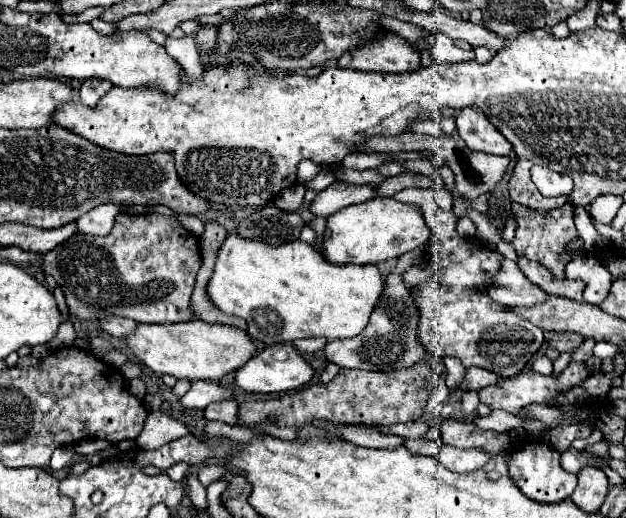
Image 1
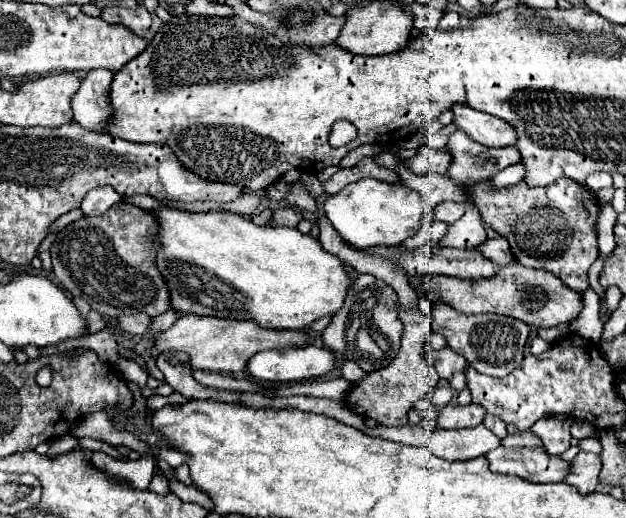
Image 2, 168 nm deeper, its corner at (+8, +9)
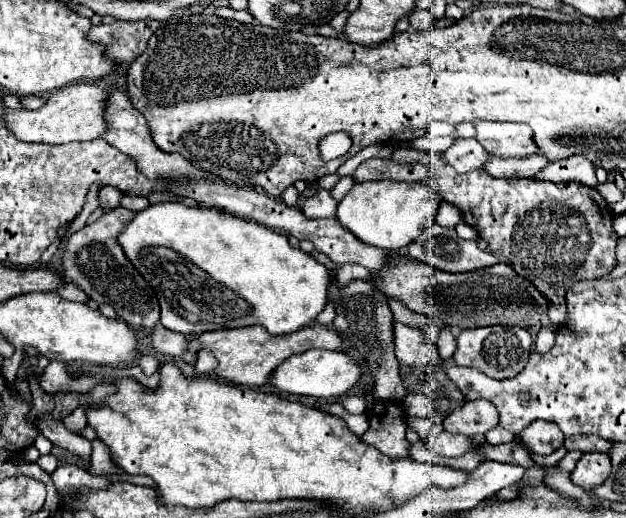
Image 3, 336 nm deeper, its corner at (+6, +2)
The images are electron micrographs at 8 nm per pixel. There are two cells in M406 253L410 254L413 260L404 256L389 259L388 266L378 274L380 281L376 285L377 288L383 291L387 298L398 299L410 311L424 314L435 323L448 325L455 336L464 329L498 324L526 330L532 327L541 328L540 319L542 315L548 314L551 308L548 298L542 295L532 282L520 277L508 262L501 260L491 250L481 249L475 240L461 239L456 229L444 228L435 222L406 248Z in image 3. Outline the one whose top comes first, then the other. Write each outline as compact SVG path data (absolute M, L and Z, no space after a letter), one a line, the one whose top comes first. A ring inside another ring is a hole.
M437 222L422 231L418 239L406 248L406 253L410 254L413 260L424 262L431 267L435 267L435 269L440 269L440 271L447 271L447 273L476 271L501 261L500 257L493 251L481 249L477 241L465 241L465 239L458 237L456 229L444 228Z
M395 256L389 259L388 266L378 277L380 281L376 286L387 298L398 299L410 311L424 314L435 323L448 325L455 336L464 329L498 324L526 330L541 328L540 319L551 308L548 298L504 260L485 269L447 273L424 262Z

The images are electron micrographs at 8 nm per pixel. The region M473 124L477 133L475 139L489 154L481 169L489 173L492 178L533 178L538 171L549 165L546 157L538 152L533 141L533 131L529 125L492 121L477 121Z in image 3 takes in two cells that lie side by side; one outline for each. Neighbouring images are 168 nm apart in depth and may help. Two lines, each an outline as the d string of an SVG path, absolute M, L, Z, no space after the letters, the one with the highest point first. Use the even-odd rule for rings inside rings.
M477 121L473 124L477 133L475 139L489 156L523 158L538 152L533 141L533 131L529 125L492 121Z
M536 152L530 157L500 158L488 156L481 169L492 178L533 178L538 171L546 168L549 162L544 155Z

